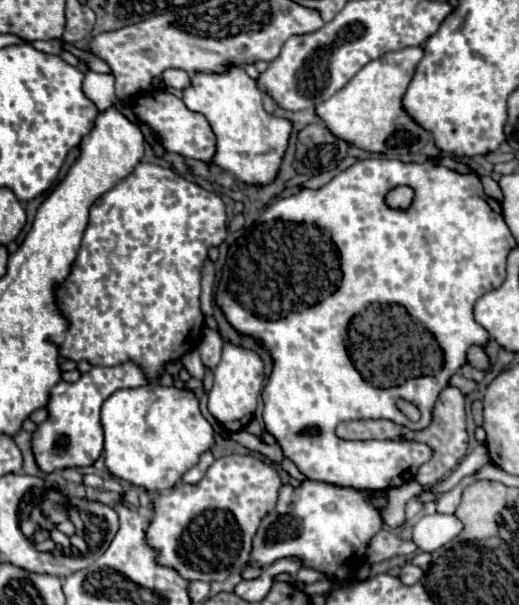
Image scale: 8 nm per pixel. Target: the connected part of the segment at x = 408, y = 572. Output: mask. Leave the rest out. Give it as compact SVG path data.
M405 564L405 566L401 568L399 580L401 580L403 584L415 584L415 582L419 582L421 576L423 576L423 570L421 570L421 568L417 568L417 566L413 566L413 564Z

